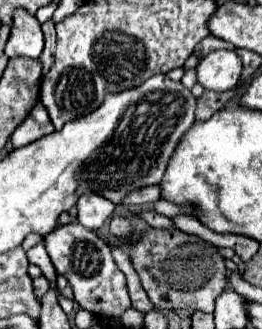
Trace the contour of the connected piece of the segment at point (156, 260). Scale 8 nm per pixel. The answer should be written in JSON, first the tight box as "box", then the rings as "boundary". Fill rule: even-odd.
{"box":[130,228,226,312],"boundary":[[[148,228],[134,244],[130,252],[132,266],[140,276],[142,288],[146,290],[152,304],[160,310],[202,310],[214,312],[214,300],[226,288],[226,262],[218,248],[206,240],[170,228]]]}

